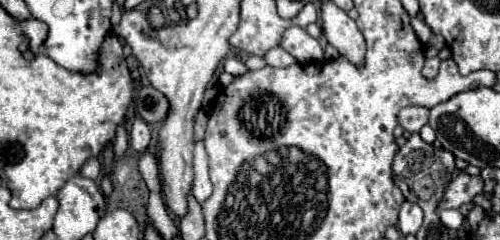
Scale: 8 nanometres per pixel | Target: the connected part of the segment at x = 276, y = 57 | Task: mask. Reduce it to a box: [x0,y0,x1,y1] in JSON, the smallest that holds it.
[263,47,295,67]

